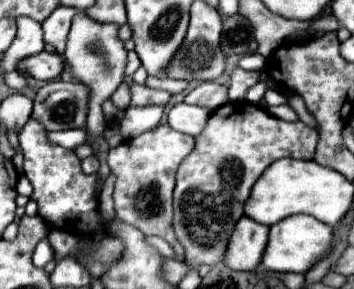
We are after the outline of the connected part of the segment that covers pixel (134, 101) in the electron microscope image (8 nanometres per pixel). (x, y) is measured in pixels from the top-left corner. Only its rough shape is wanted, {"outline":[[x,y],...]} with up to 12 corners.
{"outline":[[131,84],[131,106],[167,106],[171,94]]}

